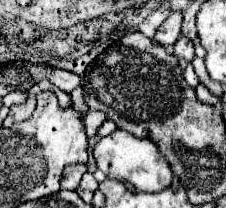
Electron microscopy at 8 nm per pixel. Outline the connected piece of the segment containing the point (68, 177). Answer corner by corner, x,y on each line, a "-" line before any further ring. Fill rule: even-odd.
85,164
70,165
63,170
63,178
61,178
61,188
67,188
67,190
75,190
79,186
79,180
81,176
87,172
87,166

